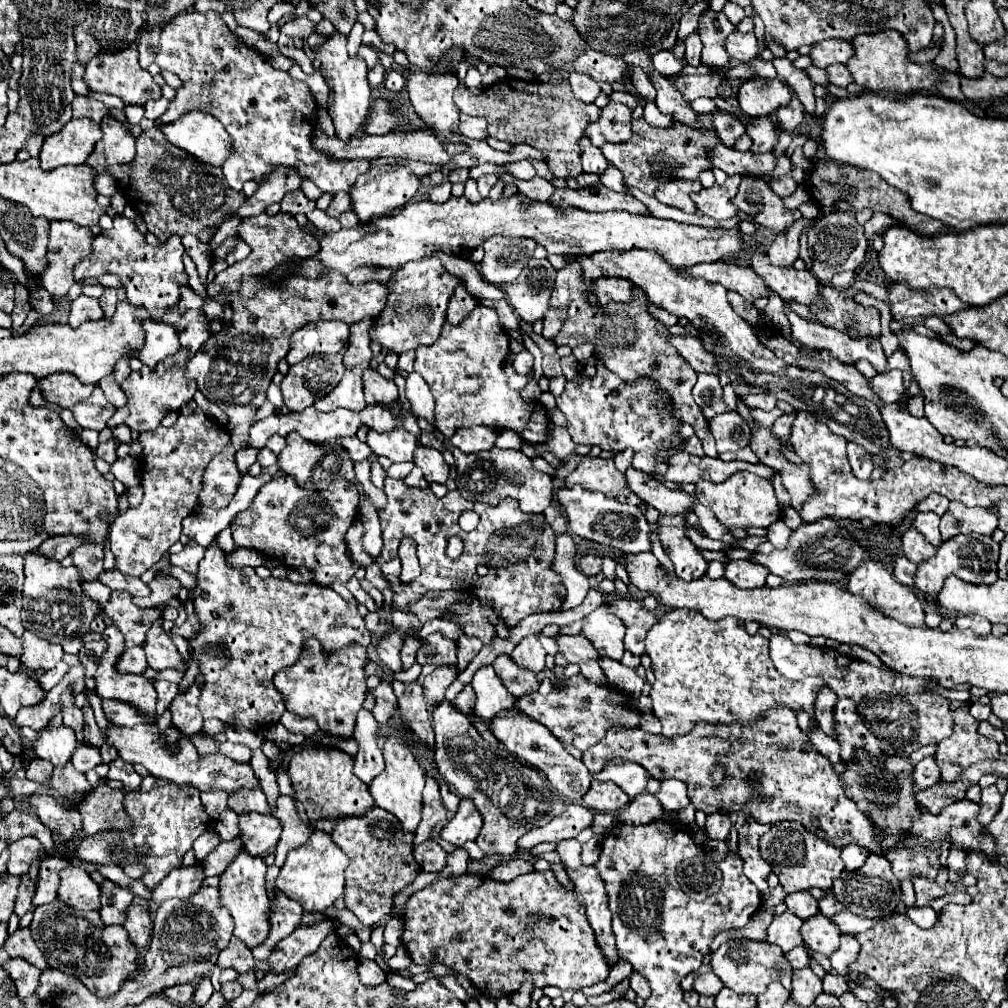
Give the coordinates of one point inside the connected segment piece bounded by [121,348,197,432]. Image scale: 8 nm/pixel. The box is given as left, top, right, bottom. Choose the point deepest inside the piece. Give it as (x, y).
(151, 393)

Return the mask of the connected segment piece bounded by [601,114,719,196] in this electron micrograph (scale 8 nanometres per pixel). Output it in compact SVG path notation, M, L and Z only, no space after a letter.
M699 114L699 122L709 128L709 132L703 132L699 128L675 122L669 128L657 128L647 124L643 118L633 120L633 136L627 142L621 144L605 144L601 146L603 156L623 172L623 178L627 186L643 190L647 196L653 196L655 190L669 180L695 180L701 172L711 170L711 158L709 152L719 144L717 132L713 128L713 114Z

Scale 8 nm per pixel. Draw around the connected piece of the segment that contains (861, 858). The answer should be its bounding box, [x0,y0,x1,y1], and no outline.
[841,846,869,870]

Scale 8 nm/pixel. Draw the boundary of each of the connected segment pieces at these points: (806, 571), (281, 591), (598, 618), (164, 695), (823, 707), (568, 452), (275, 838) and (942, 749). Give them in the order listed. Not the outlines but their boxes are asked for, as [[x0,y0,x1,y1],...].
[[753,518,863,584],[189,540,371,730],[581,608,625,660],[155,680,177,716],[815,688,837,738],[537,424,576,461],[239,812,281,856],[935,706,999,782]]

